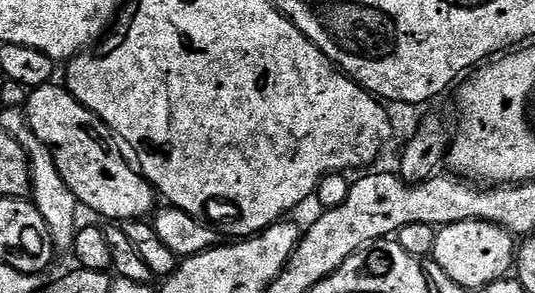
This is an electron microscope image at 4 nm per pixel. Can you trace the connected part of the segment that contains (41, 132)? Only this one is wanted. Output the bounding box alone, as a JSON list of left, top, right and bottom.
[26,85,158,224]

